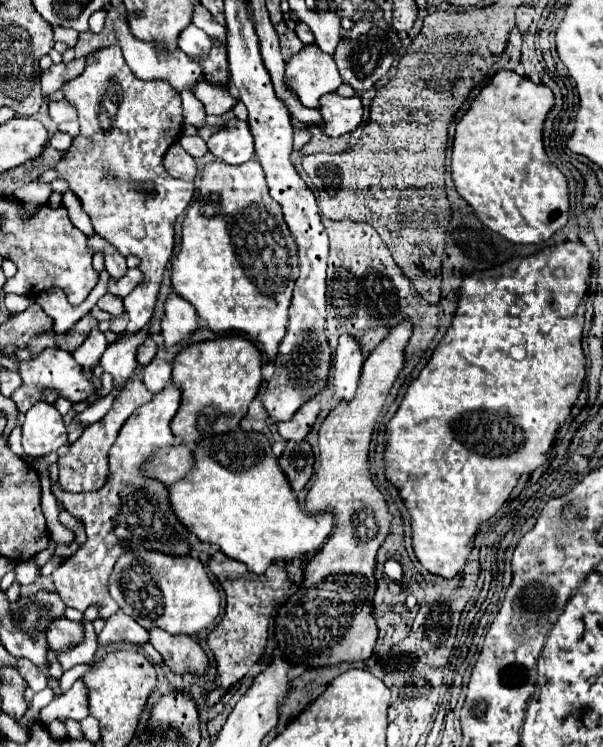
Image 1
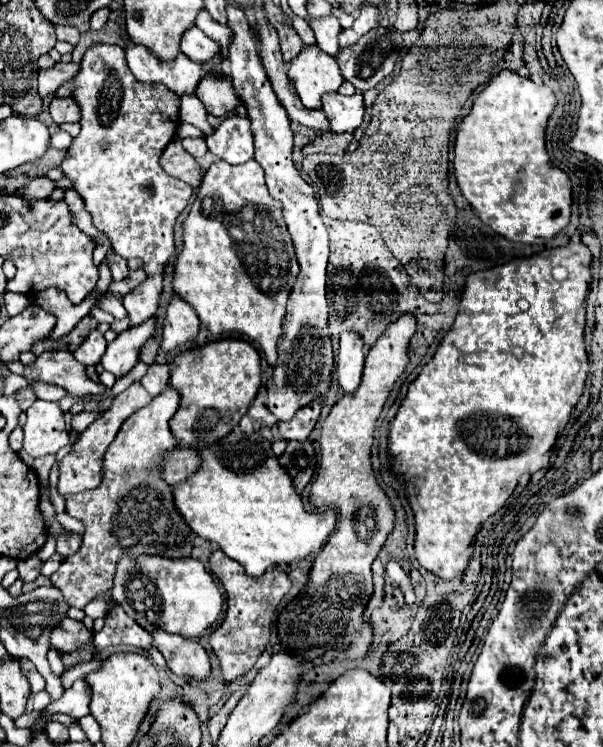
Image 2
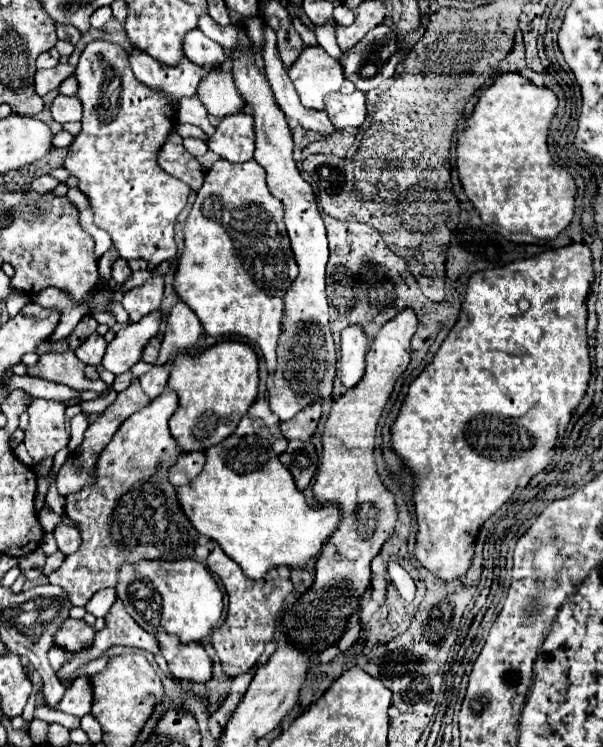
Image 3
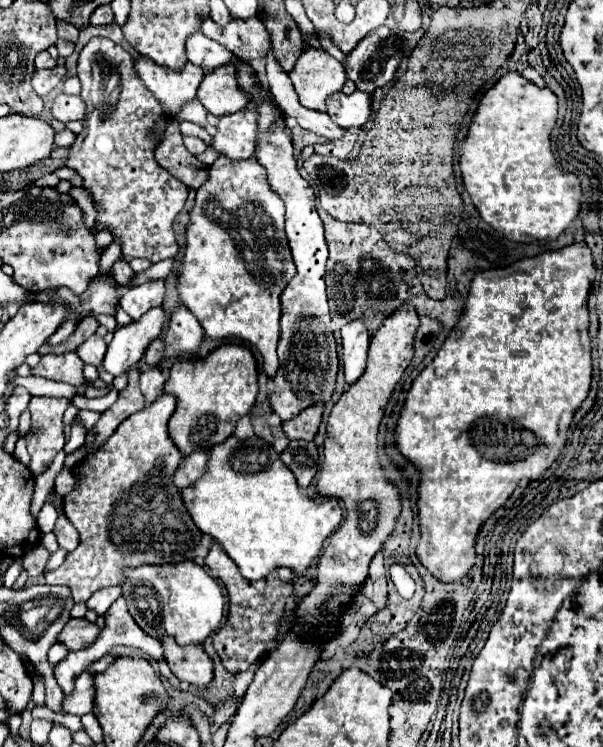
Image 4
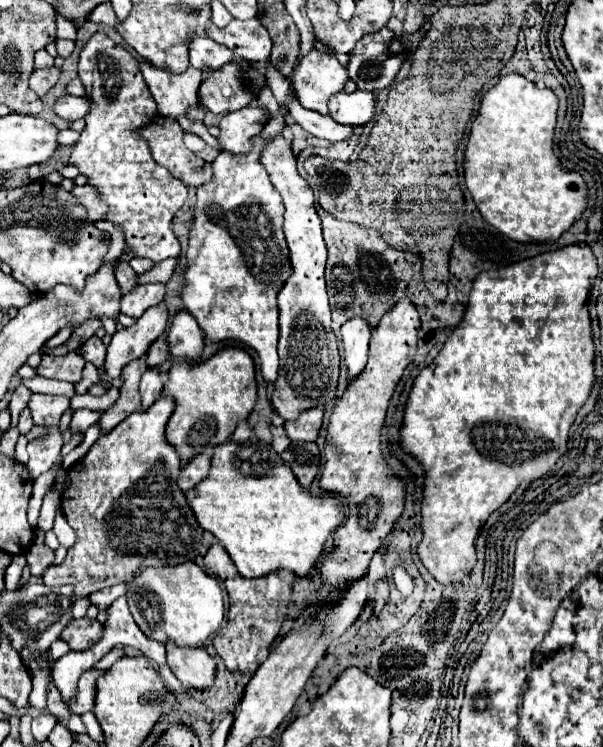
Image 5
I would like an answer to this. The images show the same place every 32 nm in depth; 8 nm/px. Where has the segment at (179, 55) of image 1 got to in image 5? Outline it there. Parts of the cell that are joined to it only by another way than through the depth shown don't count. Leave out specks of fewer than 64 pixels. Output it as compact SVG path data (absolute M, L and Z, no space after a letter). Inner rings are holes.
M140 64L140 70L142 70L142 76L158 104L158 114L160 116L166 116L166 118L174 118L184 132L192 132L192 134L198 134L198 136L206 136L208 130L204 126L202 120L190 120L188 118L188 110L190 108L198 108L202 106L200 104L200 98L198 98L198 90L200 90L200 84L202 84L202 72L198 72L196 68L188 68L184 74L170 74L170 72L164 72L152 64Z

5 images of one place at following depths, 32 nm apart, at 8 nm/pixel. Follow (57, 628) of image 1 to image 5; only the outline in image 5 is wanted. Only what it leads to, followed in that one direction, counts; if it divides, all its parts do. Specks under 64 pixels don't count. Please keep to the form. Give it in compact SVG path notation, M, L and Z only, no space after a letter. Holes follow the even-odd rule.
M86 616L82 620L72 620L68 628L64 628L60 638L64 638L72 650L88 650L92 648L92 644L96 644L96 640L100 640L102 634L104 624Z

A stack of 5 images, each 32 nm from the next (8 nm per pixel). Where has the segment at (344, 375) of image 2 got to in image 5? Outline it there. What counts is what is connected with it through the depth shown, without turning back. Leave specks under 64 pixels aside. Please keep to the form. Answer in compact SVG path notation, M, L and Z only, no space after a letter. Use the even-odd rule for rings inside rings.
M354 316L342 324L340 332L344 344L344 362L348 368L348 378L352 380L362 372L368 360L368 342L370 342L372 328L364 318Z

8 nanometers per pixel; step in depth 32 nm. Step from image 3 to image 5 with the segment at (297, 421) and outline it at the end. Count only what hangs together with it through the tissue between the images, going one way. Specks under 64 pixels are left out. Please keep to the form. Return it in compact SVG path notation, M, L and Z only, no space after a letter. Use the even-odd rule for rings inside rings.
M310 408L308 412L302 412L296 420L284 424L284 430L290 440L306 440L306 442L316 440L320 428L322 428L322 408Z

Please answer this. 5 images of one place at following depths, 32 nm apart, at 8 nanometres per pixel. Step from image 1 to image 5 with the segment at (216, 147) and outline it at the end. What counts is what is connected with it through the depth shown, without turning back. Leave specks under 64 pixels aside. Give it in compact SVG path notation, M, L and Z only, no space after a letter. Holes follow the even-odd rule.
M246 106L236 112L228 112L220 120L218 144L220 150L228 150L234 154L244 154L250 150L250 140L256 136L266 122L268 110L262 106Z

